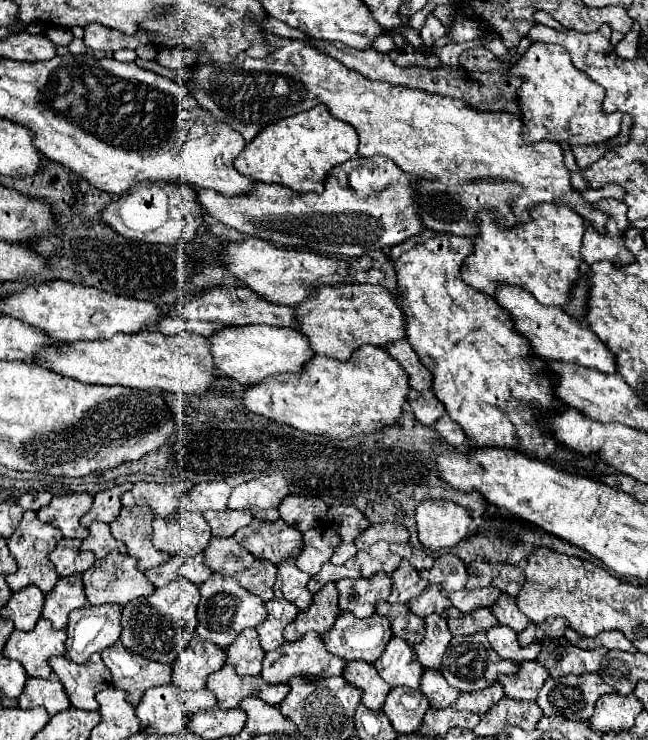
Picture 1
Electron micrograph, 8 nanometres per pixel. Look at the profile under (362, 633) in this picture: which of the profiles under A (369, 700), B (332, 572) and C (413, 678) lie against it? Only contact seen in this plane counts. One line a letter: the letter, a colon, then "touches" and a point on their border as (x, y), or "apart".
A: touches (360, 660)
B: apart
C: touches (383, 650)

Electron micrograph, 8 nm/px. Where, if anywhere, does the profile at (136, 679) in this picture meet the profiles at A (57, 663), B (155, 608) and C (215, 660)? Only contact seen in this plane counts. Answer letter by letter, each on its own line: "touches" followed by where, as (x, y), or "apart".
A: touches (106, 667)
B: touches (143, 656)
C: touches (171, 674)

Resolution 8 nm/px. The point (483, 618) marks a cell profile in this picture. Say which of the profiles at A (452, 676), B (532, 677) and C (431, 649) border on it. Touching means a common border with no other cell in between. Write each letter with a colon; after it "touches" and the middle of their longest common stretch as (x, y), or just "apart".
A: touches (468, 634)
B: apart
C: touches (449, 628)

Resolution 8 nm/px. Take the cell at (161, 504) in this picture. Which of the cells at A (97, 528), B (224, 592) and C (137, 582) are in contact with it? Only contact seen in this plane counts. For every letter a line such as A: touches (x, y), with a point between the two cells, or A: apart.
A: apart
B: apart
C: apart

